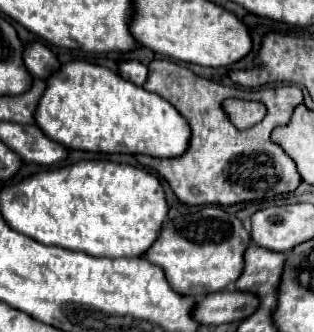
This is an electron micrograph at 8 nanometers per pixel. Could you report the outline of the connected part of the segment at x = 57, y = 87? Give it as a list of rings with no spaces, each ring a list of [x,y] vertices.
[[[67,61],[45,79],[47,87],[35,109],[35,125],[53,141],[95,153],[145,153],[177,157],[187,149],[187,121],[163,97],[137,87],[107,67]]]

